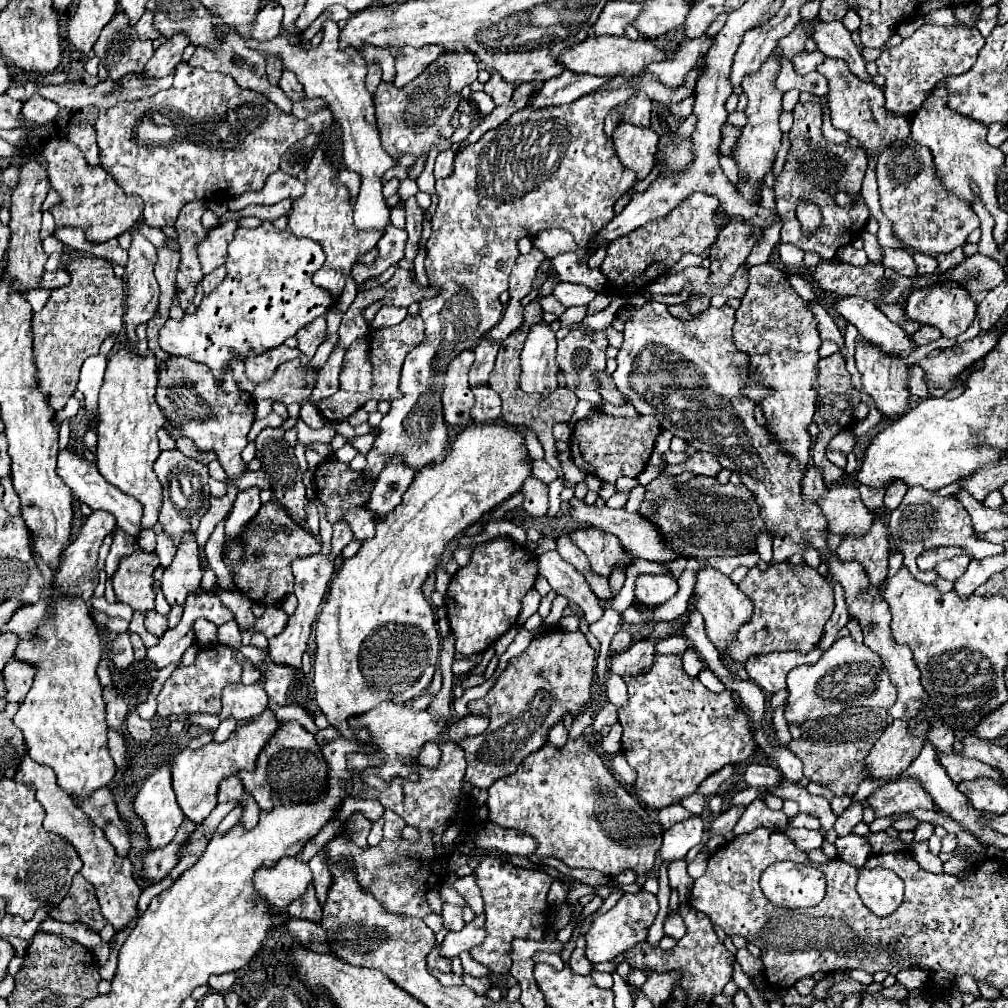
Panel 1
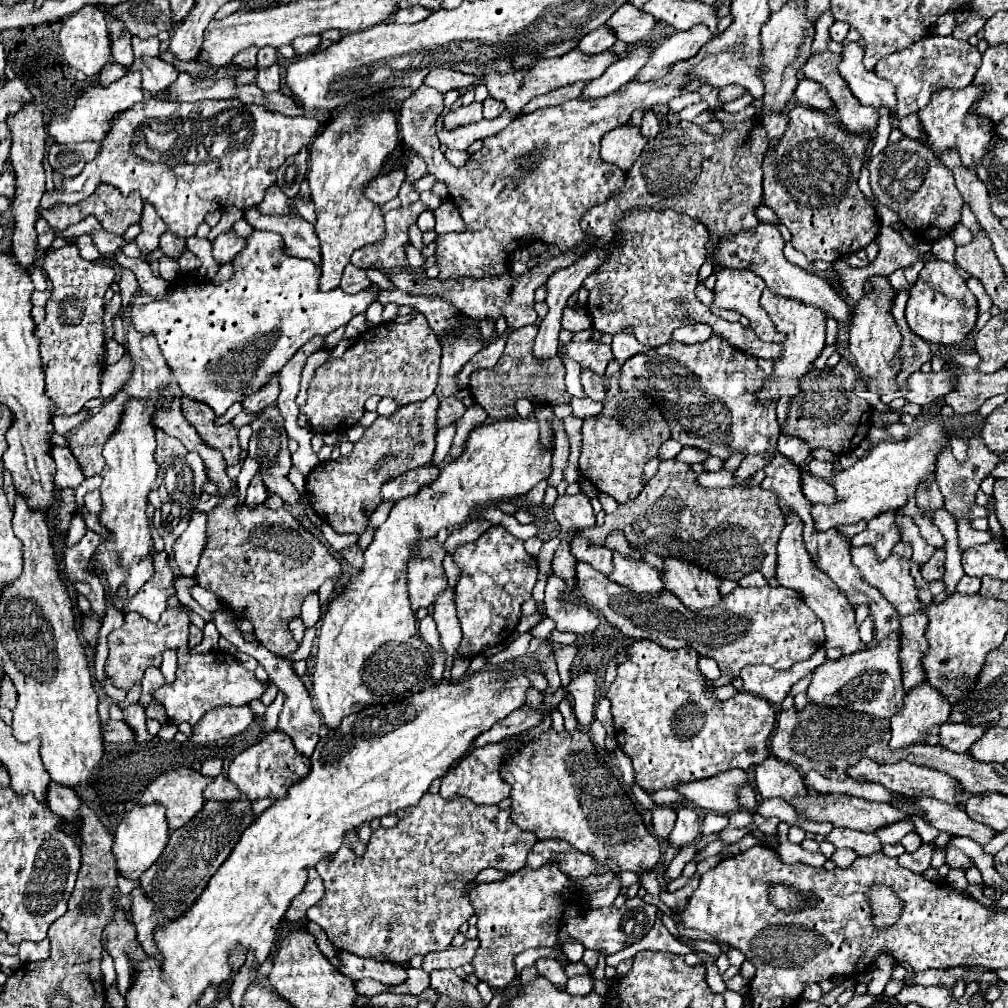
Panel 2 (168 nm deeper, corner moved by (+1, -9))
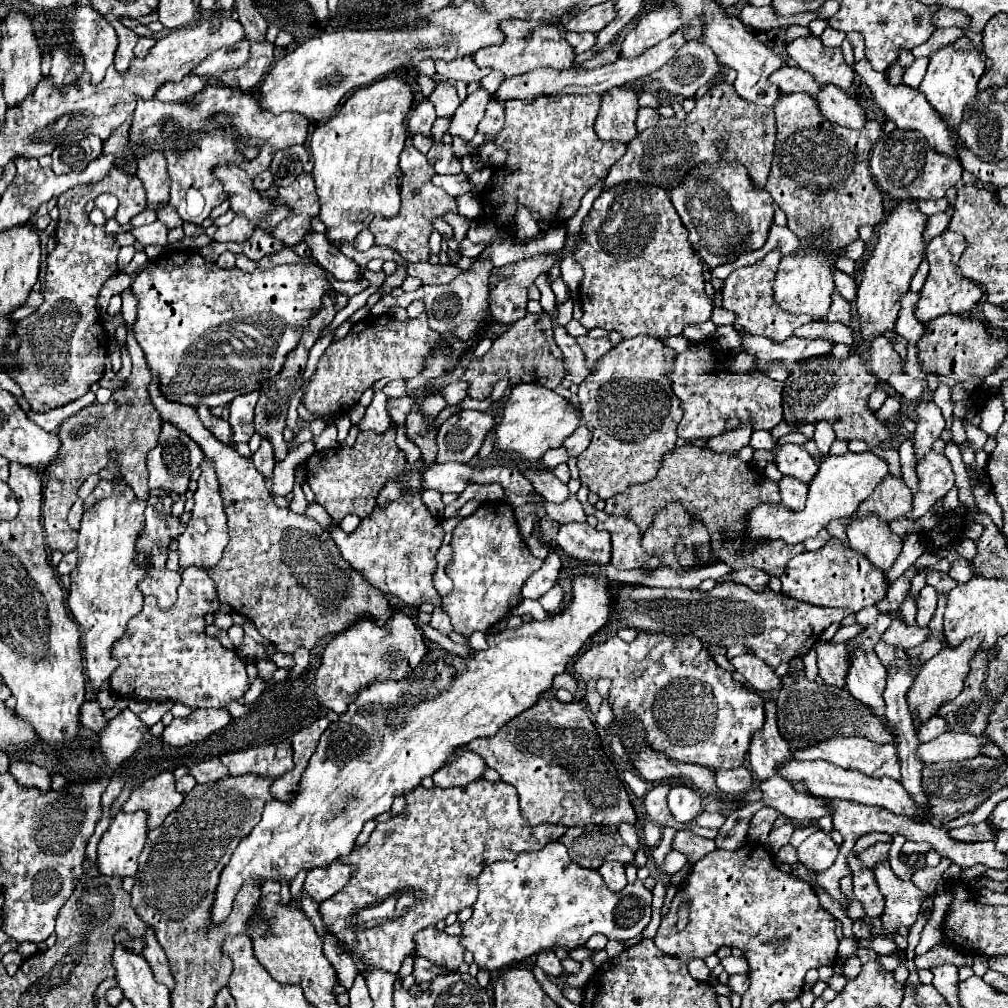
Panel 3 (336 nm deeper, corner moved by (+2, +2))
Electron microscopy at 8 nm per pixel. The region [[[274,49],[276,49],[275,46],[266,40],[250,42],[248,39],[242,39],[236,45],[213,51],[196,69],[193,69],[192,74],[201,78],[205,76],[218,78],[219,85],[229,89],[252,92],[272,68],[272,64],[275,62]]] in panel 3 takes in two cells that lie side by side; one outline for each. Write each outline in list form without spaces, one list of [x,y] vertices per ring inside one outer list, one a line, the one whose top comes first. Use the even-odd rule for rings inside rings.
[[[242,39],[236,45],[217,49],[206,57],[196,69],[193,69],[192,74],[198,77],[213,77],[219,78],[226,70],[232,70],[242,66],[250,55],[250,41]]]
[[[266,40],[251,41],[250,55],[246,63],[222,73],[218,78],[219,85],[242,92],[255,91],[275,62],[274,49],[275,46]]]

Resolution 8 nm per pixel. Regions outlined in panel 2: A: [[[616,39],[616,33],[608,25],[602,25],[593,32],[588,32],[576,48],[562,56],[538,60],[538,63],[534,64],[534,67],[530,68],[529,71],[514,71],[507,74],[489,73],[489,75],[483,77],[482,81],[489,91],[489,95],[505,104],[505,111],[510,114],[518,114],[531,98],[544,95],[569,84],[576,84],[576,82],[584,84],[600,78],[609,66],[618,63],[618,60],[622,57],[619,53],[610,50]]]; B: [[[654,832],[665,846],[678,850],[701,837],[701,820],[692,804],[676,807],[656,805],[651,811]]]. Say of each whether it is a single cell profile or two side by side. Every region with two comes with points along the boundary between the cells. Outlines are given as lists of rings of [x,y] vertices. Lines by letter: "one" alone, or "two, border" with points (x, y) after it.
A: two, border (577, 48), (591, 54), (605, 49), (609, 50)
B: two, border (676, 807), (675, 822), (665, 843)

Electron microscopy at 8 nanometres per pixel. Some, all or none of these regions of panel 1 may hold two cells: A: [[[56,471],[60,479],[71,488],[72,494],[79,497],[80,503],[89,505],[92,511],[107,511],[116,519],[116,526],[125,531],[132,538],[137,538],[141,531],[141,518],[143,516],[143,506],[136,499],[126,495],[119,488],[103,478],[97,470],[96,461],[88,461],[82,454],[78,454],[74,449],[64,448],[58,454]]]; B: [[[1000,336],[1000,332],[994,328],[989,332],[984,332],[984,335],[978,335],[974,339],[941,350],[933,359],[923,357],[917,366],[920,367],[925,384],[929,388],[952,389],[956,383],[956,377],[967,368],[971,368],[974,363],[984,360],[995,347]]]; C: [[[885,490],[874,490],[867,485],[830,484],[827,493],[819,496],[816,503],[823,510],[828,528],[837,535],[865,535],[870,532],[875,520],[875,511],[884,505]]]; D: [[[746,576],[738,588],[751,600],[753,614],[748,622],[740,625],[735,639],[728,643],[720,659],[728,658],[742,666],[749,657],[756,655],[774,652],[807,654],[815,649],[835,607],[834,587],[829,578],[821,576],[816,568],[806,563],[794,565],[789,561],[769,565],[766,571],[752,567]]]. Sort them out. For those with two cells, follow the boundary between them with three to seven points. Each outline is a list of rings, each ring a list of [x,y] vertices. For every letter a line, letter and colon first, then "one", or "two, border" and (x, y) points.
A: one
B: one
C: two, border (858, 485), (860, 500), (869, 510), (874, 512)
D: one

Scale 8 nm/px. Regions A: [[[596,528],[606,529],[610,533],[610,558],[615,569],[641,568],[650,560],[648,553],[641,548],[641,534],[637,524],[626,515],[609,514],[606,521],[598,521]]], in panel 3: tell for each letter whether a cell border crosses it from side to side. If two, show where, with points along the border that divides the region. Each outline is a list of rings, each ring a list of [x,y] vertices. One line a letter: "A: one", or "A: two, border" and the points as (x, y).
A: one

